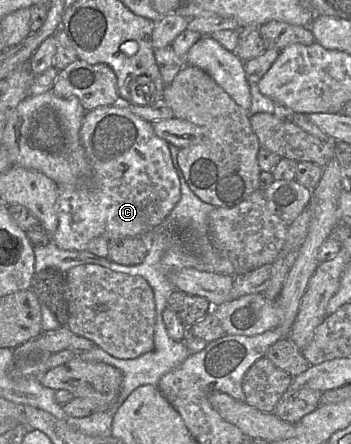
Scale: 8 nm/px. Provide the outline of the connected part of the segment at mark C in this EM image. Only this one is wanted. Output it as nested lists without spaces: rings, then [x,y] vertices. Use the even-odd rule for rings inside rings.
[[[126,104],[99,106],[86,111],[80,128],[80,141],[93,172],[93,184],[86,188],[57,185],[58,227],[51,236],[52,242],[62,250],[84,251],[96,237],[109,240],[140,237],[165,221],[181,198],[180,182],[169,143],[155,134],[151,122],[133,114]]]

